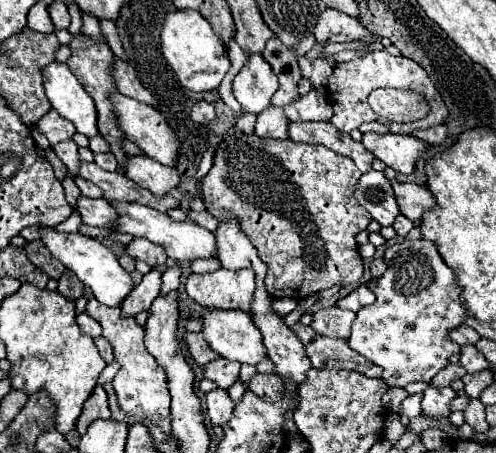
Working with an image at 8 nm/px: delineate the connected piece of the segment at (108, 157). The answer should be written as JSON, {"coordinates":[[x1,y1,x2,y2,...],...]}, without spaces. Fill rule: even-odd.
{"coordinates":[[111,152,107,154,95,154,95,164,107,172,115,172,117,170,117,160]]}

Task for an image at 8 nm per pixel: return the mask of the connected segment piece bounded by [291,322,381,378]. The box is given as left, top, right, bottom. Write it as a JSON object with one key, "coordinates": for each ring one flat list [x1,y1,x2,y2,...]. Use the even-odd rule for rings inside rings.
{"coordinates":[[301,322,293,324,291,330,301,340,313,368,349,368,365,374,367,378,381,378,381,368,353,352,345,340,319,336,311,330,311,326,303,326]]}

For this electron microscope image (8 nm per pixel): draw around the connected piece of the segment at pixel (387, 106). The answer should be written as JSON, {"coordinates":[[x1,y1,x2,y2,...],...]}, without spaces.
{"coordinates":[[381,88,371,92,369,106,389,122,413,122,425,118,429,112,429,104,423,94,397,88]]}

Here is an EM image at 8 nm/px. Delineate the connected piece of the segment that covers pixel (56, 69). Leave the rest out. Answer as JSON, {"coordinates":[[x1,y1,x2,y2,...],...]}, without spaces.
{"coordinates":[[53,62,43,72,45,92,51,106,65,118,71,120,77,132,87,138,97,136,97,112,93,98,85,92,81,82,73,76,67,64]]}

